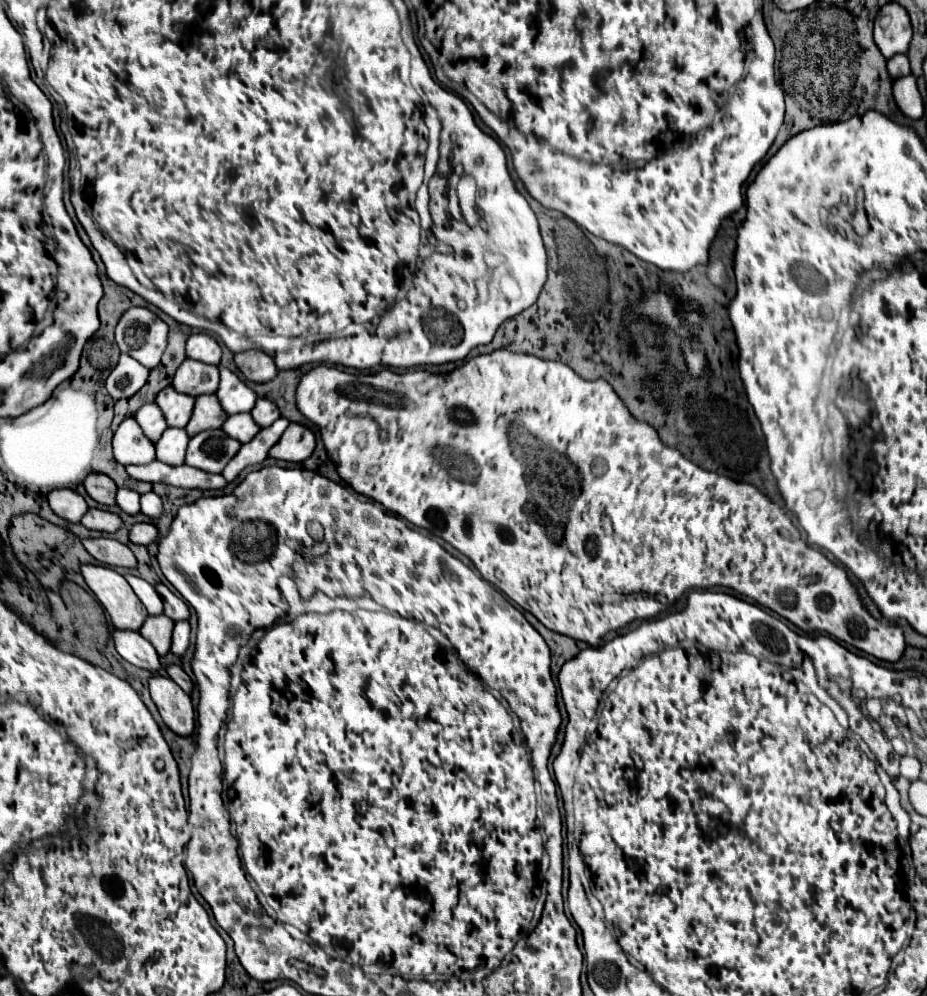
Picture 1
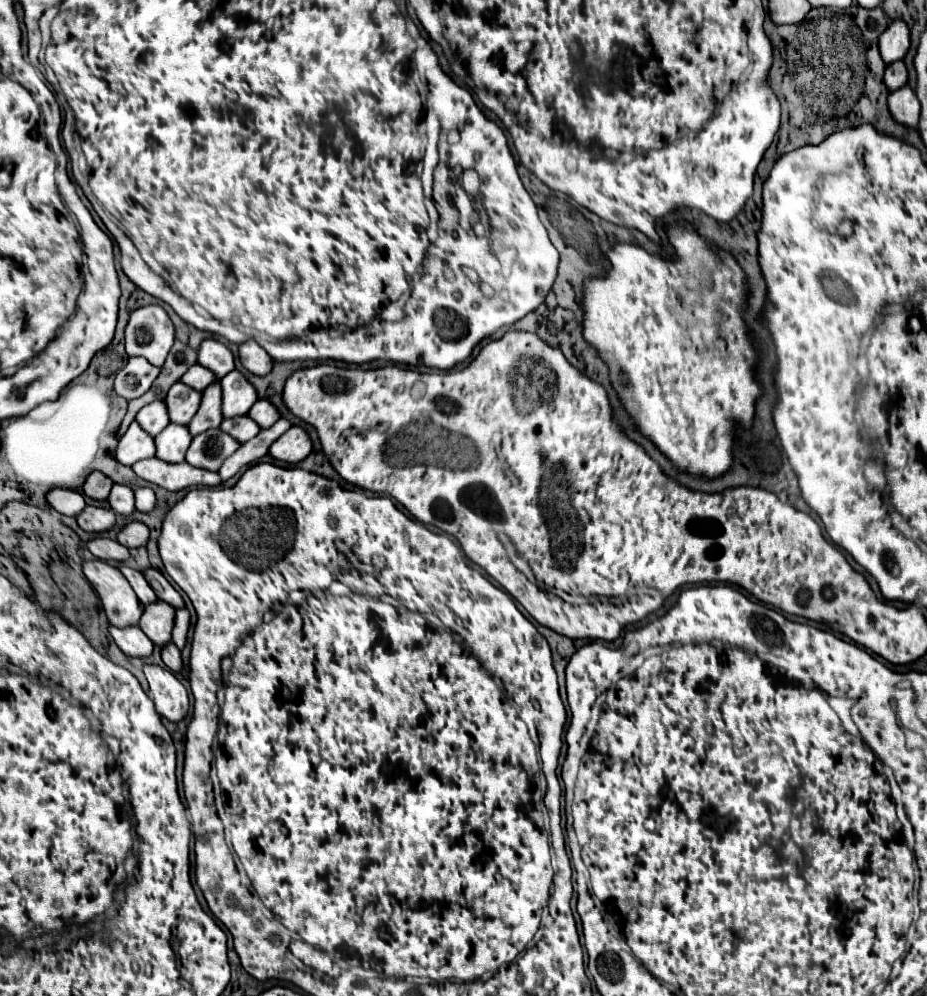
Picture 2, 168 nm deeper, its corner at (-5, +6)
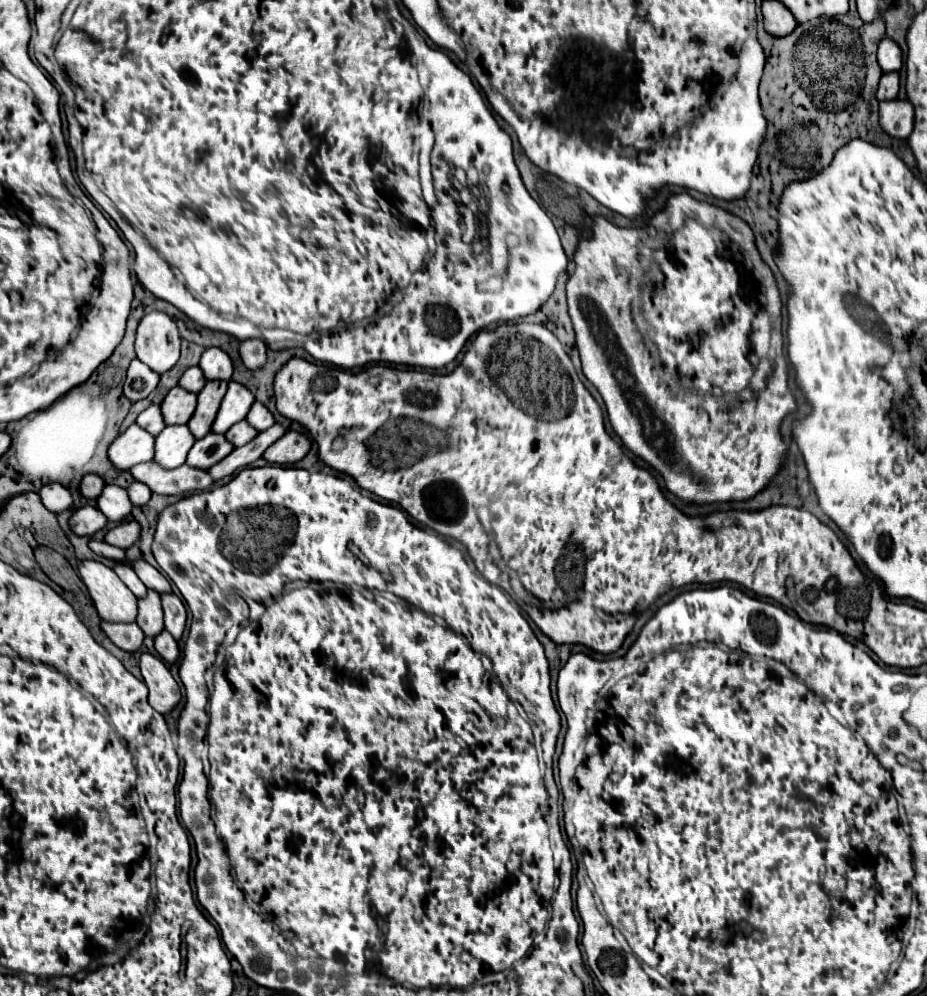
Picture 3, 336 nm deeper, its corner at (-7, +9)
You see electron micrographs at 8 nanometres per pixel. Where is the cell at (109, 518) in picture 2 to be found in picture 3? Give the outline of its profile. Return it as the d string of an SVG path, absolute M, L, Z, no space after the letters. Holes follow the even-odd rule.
M82 507L78 511L72 513L72 517L68 519L70 529L80 535L80 537L90 537L96 531L104 529L108 523L108 519L104 517L104 513L100 513L96 507Z

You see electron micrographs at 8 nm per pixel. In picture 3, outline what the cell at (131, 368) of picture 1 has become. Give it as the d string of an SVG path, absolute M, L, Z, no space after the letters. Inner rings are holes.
M134 359L128 367L126 373L126 381L124 381L124 395L136 403L140 399L146 399L158 385L160 375L154 373L148 365L144 365L142 361Z

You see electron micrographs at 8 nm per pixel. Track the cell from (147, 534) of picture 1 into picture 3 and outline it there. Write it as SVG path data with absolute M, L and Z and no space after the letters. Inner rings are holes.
M124 521L104 535L106 543L110 543L114 547L120 547L120 549L128 549L138 539L140 539L140 525L136 521Z

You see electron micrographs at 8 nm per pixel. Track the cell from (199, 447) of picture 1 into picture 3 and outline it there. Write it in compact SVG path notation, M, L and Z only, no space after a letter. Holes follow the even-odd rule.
M210 433L192 445L186 465L196 467L196 469L210 469L216 461L222 461L232 451L234 451L234 447L232 447L232 443L226 441L224 435Z

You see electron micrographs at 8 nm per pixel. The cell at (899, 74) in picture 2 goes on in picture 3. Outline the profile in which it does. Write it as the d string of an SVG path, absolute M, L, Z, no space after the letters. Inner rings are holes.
M884 73L876 91L876 99L878 101L892 101L898 95L898 87L900 87L900 77L898 73Z

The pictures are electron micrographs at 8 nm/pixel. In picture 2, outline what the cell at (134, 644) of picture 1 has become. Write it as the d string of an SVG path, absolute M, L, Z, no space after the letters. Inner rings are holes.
M110 626L110 634L126 656L136 656L136 658L152 656L154 644L138 626L126 626L126 628Z

